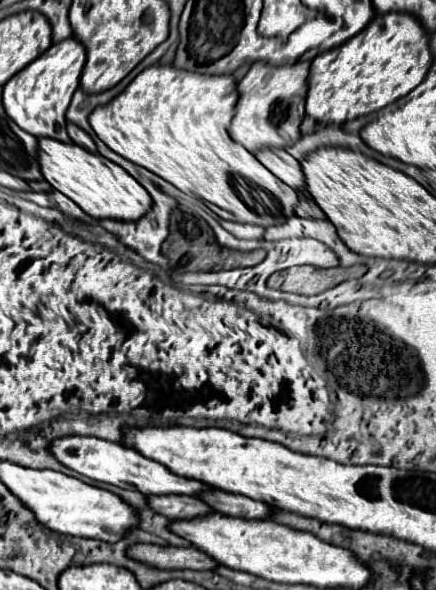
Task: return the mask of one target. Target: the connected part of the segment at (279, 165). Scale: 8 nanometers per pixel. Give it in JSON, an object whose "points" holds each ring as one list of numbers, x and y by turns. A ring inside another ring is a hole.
{"points":[[268,149,268,151,258,151,254,157,278,179,282,179,286,185,290,185,294,191,306,187,306,179,302,173,300,163,288,155,284,149]]}

